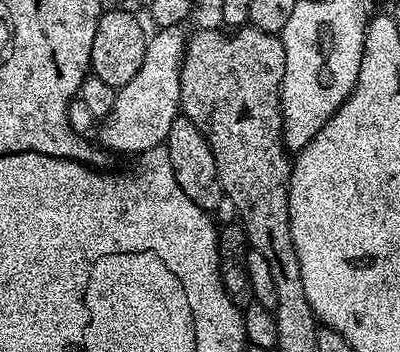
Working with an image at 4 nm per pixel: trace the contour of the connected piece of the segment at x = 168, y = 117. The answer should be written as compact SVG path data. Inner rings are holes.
M183 27L162 28L151 33L146 46L146 58L142 62L142 70L126 82L116 93L114 110L99 121L99 143L109 153L136 152L143 154L151 148L159 148L170 134L170 126L174 126L180 111L180 71L184 61L184 45L186 32Z

